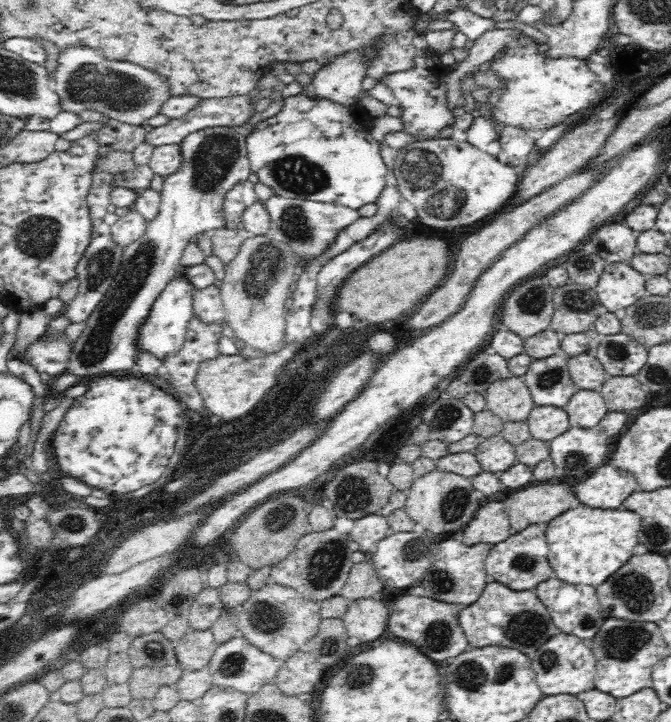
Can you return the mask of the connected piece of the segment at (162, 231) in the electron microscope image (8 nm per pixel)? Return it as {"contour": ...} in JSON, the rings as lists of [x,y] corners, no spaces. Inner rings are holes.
{"contour":[[[206,127],[192,132],[180,142],[183,155],[182,168],[174,174],[165,176],[162,190],[160,190],[160,206],[158,214],[155,214],[150,222],[147,222],[144,234],[138,240],[132,241],[123,248],[120,270],[116,274],[114,282],[110,285],[100,304],[87,318],[83,332],[74,342],[74,350],[71,352],[66,374],[77,376],[79,382],[87,381],[102,376],[114,374],[123,375],[137,367],[139,350],[139,334],[142,330],[144,320],[150,316],[153,304],[162,294],[166,285],[172,277],[180,271],[183,266],[182,254],[192,238],[206,234],[211,231],[226,228],[226,211],[224,211],[224,200],[230,189],[241,180],[249,178],[252,172],[246,136],[238,133],[234,127]]]}

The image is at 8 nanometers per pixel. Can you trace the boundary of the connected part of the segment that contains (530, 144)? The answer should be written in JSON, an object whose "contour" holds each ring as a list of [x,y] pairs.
{"contour":[[[503,124],[497,127],[497,131],[498,140],[501,144],[501,151],[497,159],[502,164],[509,164],[522,172],[537,157],[536,152],[534,152],[537,141],[528,136],[526,129],[516,125]]]}

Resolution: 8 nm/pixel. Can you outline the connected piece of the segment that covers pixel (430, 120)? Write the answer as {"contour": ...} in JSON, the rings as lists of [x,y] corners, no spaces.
{"contour":[[[434,53],[414,69],[386,73],[381,78],[381,83],[389,88],[400,107],[399,119],[406,134],[416,138],[434,138],[456,124],[456,114],[448,102],[448,84],[442,82],[449,71],[452,71],[452,65],[444,64],[439,53]]]}

